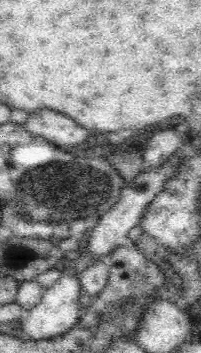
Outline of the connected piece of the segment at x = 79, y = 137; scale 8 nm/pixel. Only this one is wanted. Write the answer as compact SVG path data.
M48 109L31 113L23 123L30 133L58 147L72 147L91 139L90 133L76 125L72 118Z

